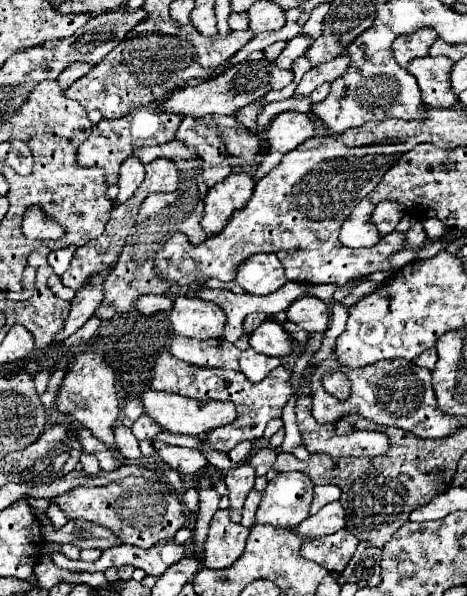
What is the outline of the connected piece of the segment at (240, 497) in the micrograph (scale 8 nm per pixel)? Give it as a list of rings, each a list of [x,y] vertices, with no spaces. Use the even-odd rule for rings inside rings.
[[[240,465],[240,467],[234,467],[226,473],[224,481],[226,481],[226,487],[228,487],[228,497],[230,497],[230,519],[234,523],[240,523],[242,519],[242,507],[244,507],[244,499],[248,495],[248,491],[254,487],[254,469],[250,465]]]

